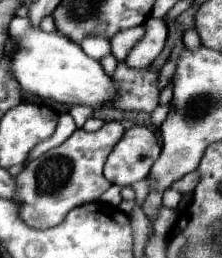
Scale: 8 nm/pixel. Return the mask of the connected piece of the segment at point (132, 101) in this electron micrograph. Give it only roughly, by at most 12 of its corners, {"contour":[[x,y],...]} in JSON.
{"contour":[[124,63],[112,77],[118,95],[108,107],[152,113],[158,73]]}

